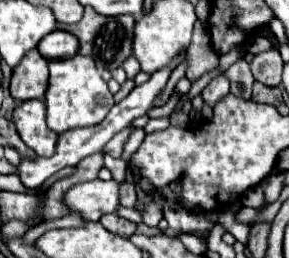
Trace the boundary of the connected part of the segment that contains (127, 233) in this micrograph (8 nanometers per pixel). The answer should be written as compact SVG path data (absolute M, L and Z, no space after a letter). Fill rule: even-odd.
M105 214L99 222L101 222L109 232L113 232L113 234L117 234L117 236L123 236L123 238L131 238L131 234L135 234L135 224L129 222L129 220L119 218L117 214Z

